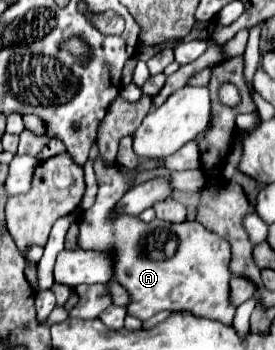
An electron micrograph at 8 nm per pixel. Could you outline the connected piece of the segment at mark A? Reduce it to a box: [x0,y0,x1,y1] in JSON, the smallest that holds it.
[78,143,236,324]

